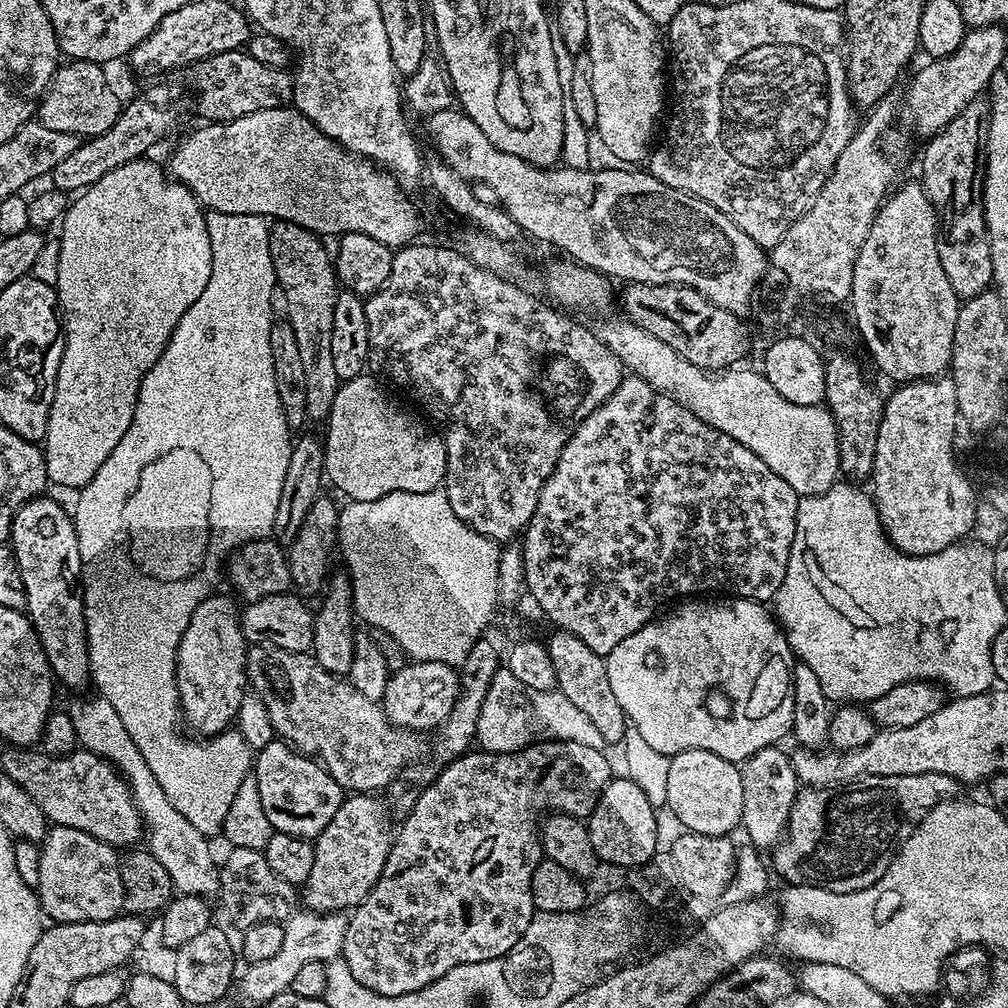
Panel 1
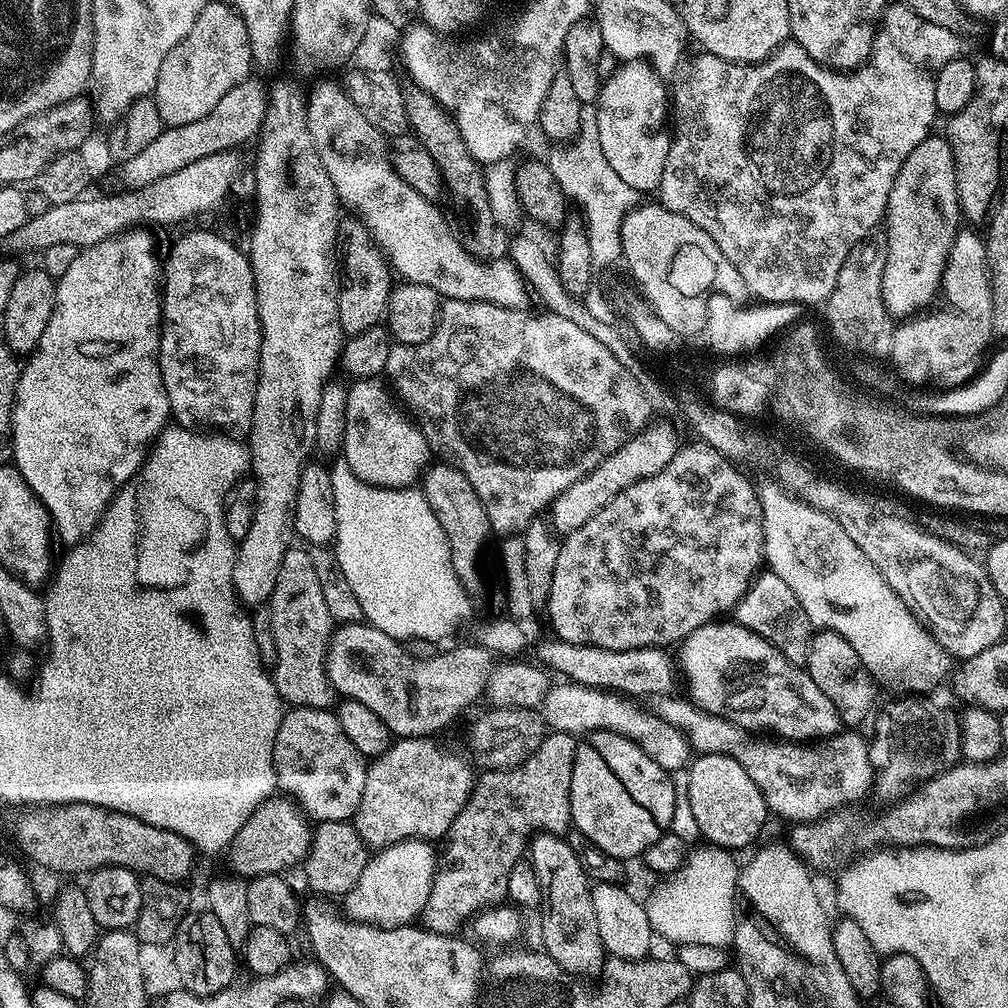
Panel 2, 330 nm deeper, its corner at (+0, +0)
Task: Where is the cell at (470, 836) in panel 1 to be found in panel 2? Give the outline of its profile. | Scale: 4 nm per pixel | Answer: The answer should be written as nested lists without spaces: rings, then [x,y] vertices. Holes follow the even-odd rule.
[[[549,731],[538,750],[517,768],[479,773],[466,806],[448,831],[448,845],[444,852],[442,848],[436,880],[422,913],[423,927],[430,932],[455,933],[456,924],[507,897],[506,878],[514,862],[525,855],[533,834],[564,834],[573,827],[570,778],[574,778],[577,743],[577,737],[569,732]]]

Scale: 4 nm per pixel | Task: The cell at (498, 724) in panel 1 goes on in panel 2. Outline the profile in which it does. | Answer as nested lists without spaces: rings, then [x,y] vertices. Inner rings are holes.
[[[560,682],[557,688],[556,685],[549,687],[542,705],[542,715],[545,725],[553,732],[569,732],[571,736],[579,737],[589,732],[610,730],[614,734],[630,738],[669,774],[685,767],[690,760],[690,743],[687,737],[658,713],[649,710],[645,705],[644,709],[640,704],[643,703],[602,688]]]

